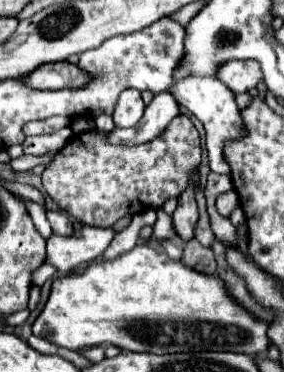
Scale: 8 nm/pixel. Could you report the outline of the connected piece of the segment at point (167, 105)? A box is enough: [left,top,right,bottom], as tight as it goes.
[108,91,178,145]

